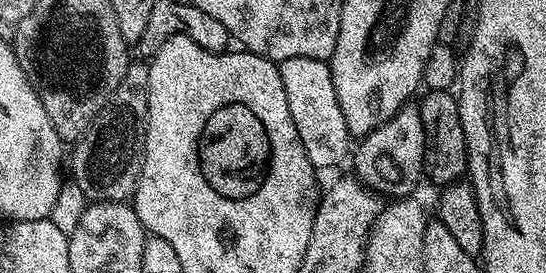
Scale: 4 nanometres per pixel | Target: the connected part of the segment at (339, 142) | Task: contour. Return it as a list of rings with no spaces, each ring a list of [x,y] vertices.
[[[304,56],[291,57],[278,65],[291,118],[312,165],[318,168],[322,164],[338,164],[347,154],[349,157],[352,135],[334,92],[331,65],[325,59]]]

